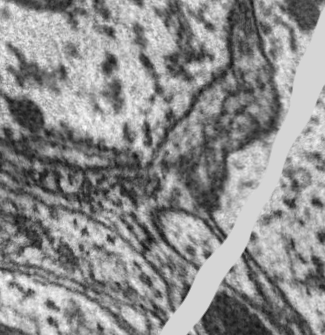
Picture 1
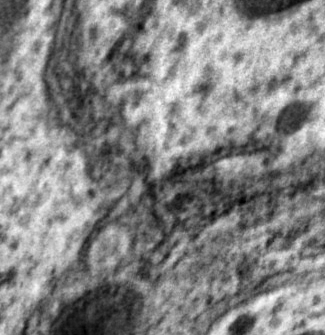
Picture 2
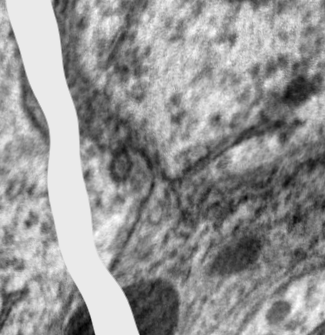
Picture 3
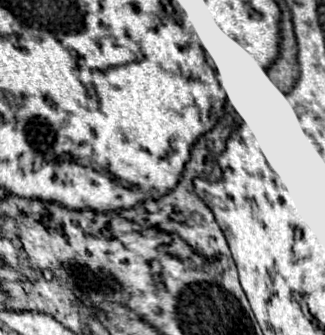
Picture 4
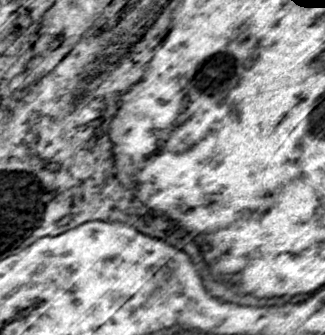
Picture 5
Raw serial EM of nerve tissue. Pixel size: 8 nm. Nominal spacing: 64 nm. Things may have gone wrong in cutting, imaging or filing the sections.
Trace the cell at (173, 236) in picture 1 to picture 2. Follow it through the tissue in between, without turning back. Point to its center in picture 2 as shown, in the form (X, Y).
(112, 246)

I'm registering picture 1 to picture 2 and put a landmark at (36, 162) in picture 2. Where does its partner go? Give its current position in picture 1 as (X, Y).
(296, 160)

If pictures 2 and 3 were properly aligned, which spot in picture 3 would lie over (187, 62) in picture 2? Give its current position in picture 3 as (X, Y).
(187, 49)

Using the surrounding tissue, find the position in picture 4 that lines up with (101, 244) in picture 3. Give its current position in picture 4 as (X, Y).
(244, 242)

